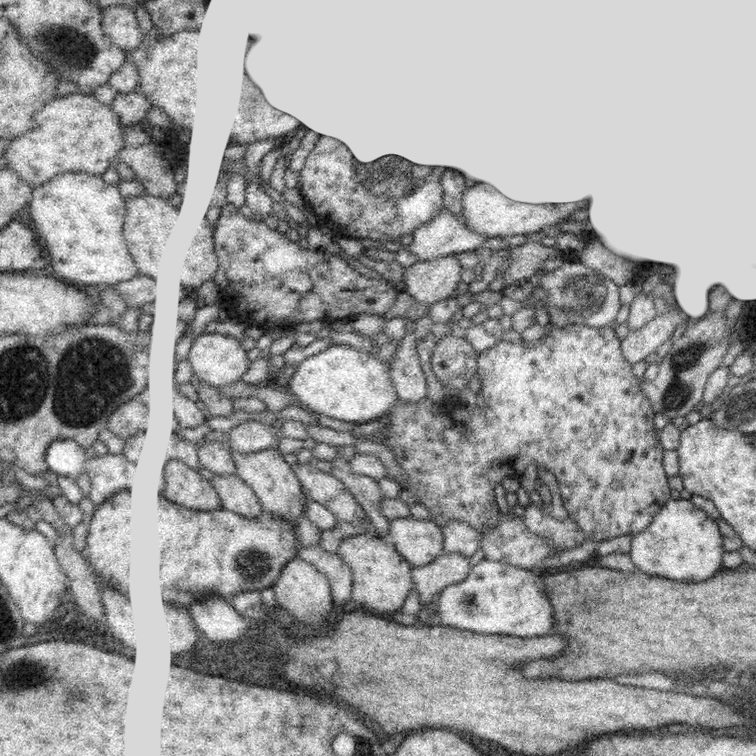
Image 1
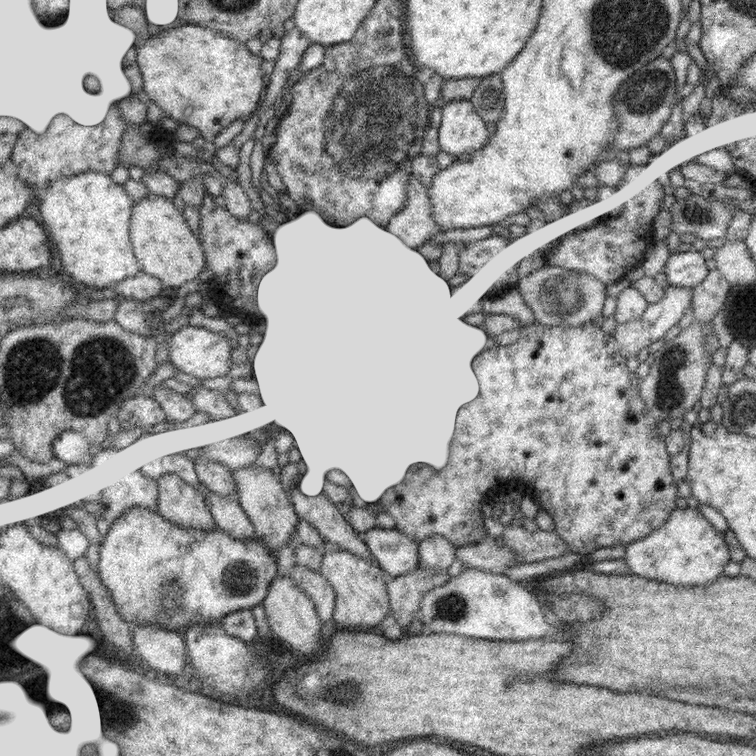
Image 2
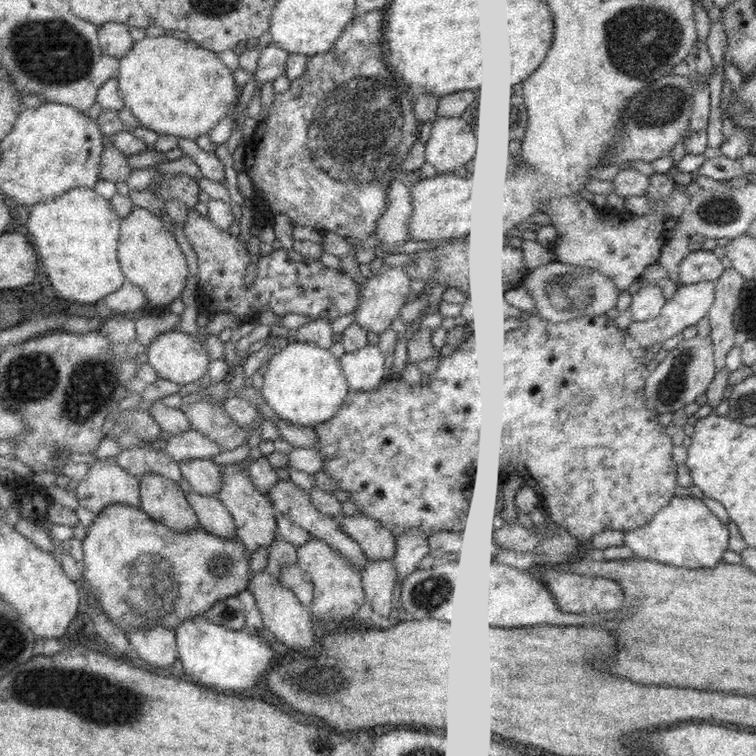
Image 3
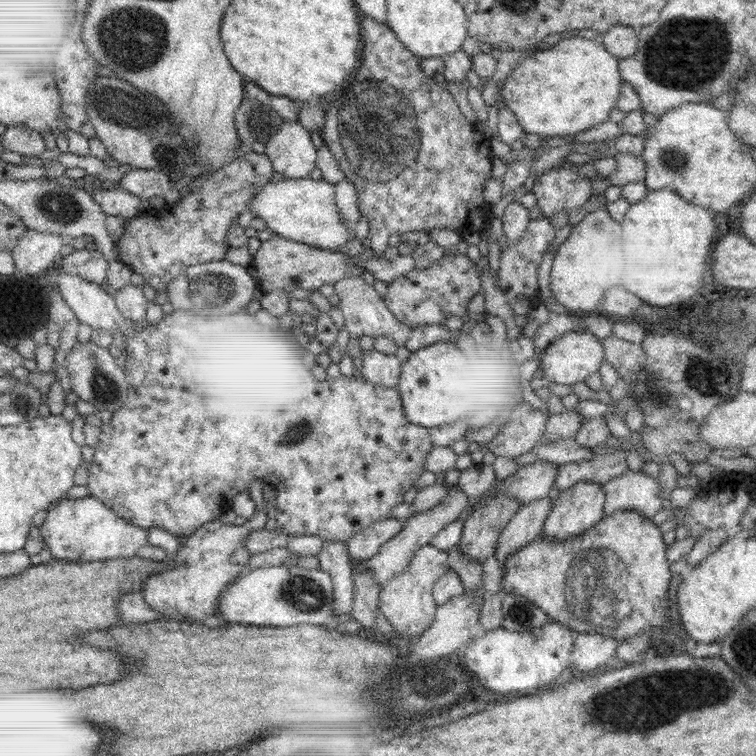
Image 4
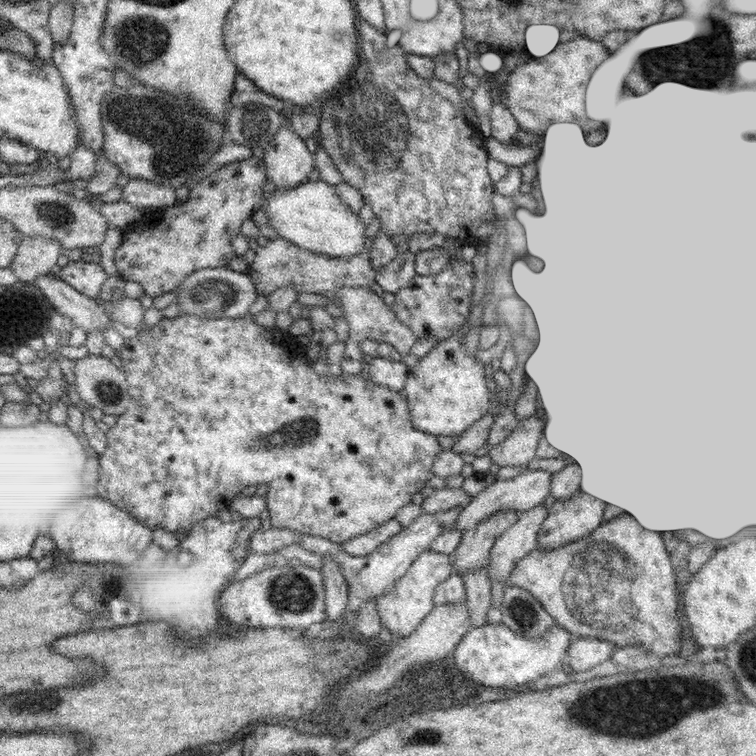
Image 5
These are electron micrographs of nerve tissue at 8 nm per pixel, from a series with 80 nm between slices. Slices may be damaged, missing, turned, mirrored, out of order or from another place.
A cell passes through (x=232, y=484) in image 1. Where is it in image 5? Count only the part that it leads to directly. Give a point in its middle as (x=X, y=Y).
(x=516, y=542)

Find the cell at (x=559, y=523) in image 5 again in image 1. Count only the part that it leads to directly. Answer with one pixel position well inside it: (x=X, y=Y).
(x=183, y=487)

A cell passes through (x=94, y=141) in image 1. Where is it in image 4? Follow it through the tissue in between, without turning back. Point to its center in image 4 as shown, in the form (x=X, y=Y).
(x=689, y=149)

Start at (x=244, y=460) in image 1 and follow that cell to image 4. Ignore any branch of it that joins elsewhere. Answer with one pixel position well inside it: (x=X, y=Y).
(x=481, y=531)

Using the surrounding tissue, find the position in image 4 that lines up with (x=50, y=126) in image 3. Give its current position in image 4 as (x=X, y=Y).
(x=685, y=127)

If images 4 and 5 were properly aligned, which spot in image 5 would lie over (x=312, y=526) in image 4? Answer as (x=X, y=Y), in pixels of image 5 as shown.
(x=307, y=523)

